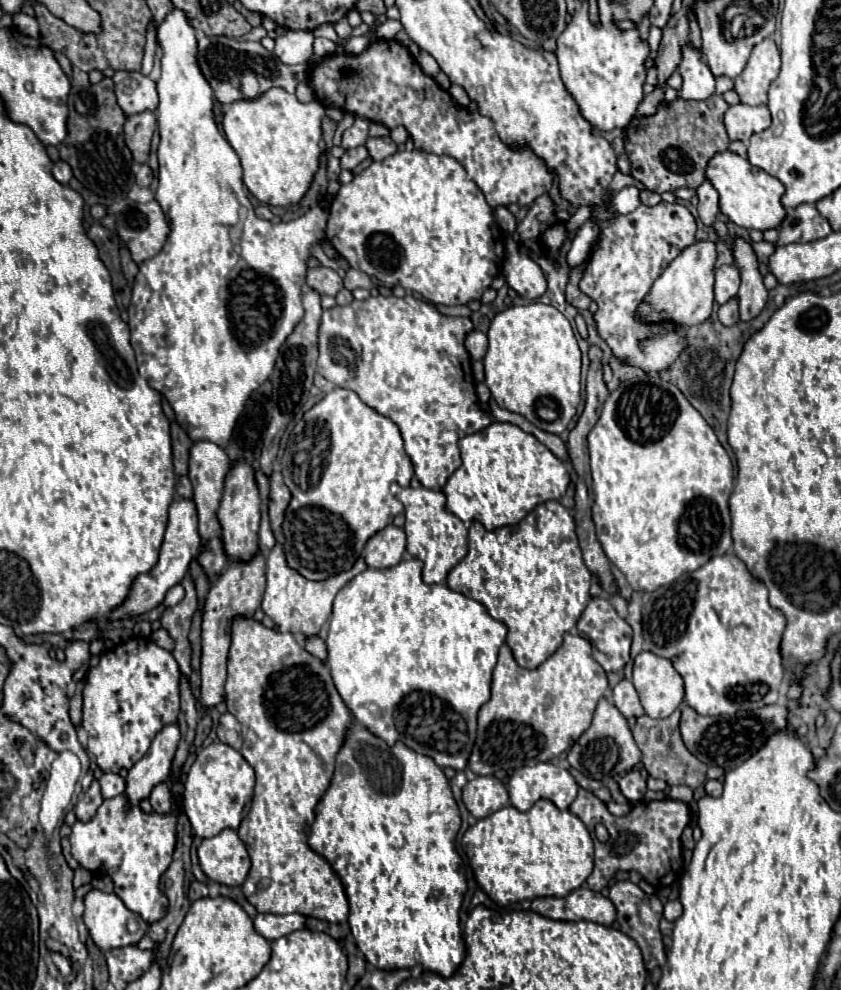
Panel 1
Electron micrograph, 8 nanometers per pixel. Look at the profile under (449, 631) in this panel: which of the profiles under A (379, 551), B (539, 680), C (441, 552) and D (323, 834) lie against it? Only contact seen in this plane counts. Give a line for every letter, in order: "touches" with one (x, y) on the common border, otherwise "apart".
A: touches (387, 567)
B: touches (483, 704)
C: touches (421, 571)
D: touches (396, 741)

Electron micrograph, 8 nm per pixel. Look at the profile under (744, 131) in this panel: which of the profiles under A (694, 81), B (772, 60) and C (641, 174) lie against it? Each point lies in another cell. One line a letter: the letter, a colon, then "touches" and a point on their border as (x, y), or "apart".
A: apart
B: touches (752, 105)
C: touches (724, 123)

